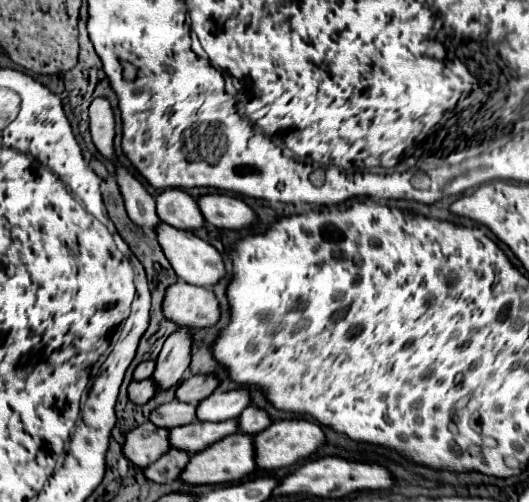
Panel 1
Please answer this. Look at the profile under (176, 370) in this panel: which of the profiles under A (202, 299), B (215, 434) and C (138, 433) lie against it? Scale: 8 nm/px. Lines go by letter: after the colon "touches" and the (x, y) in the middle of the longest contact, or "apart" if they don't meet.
A: touches (186, 326)
B: apart
C: apart

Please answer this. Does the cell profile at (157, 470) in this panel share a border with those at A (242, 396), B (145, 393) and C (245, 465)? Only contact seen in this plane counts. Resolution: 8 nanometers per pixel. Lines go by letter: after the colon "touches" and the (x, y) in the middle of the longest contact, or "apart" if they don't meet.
A: apart
B: apart
C: touches (185, 466)

